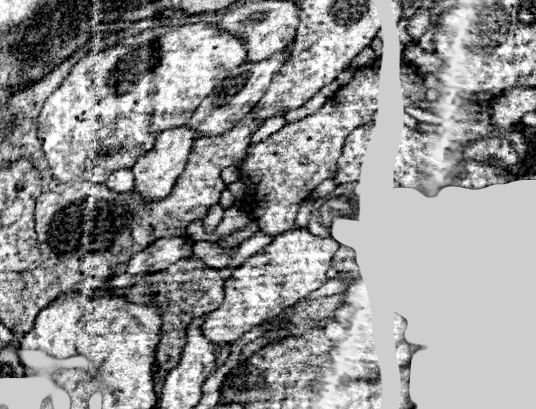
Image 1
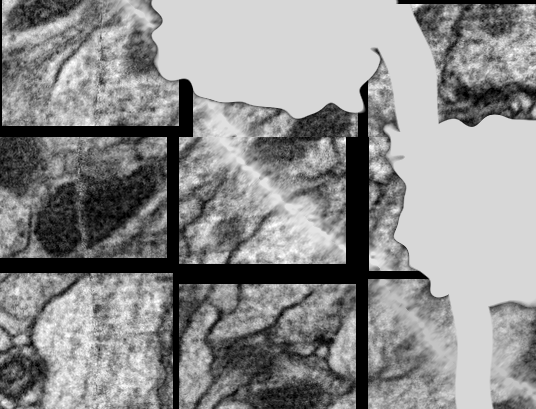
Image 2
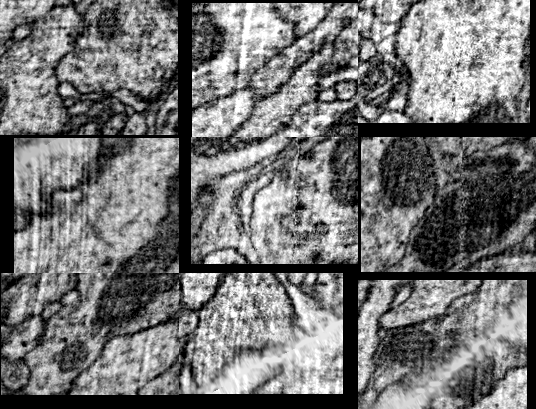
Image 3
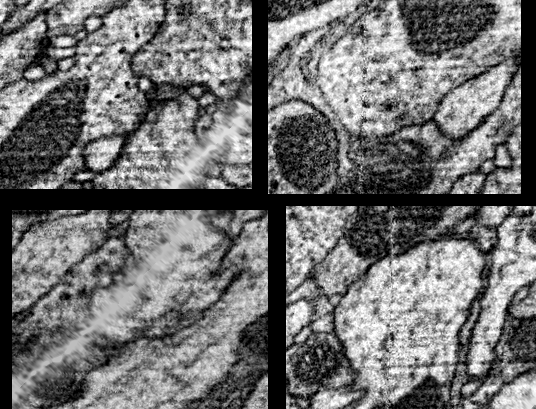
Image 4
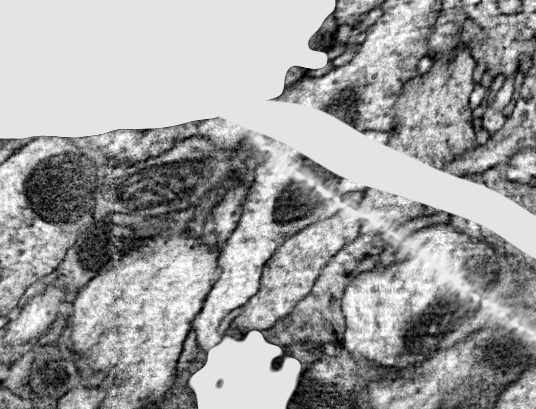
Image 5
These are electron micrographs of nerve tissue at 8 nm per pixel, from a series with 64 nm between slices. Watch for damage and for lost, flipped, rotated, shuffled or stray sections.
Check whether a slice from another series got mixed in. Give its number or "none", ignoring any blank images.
none

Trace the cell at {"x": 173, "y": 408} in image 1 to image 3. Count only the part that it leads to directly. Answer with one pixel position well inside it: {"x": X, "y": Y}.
{"x": 144, "y": 273}

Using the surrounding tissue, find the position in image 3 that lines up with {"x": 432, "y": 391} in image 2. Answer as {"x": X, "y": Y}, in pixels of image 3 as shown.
{"x": 96, "y": 235}

